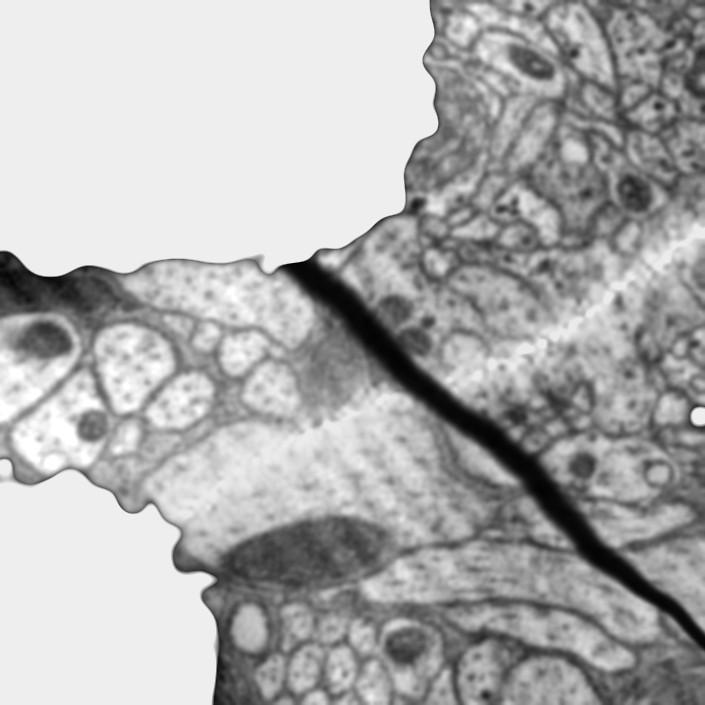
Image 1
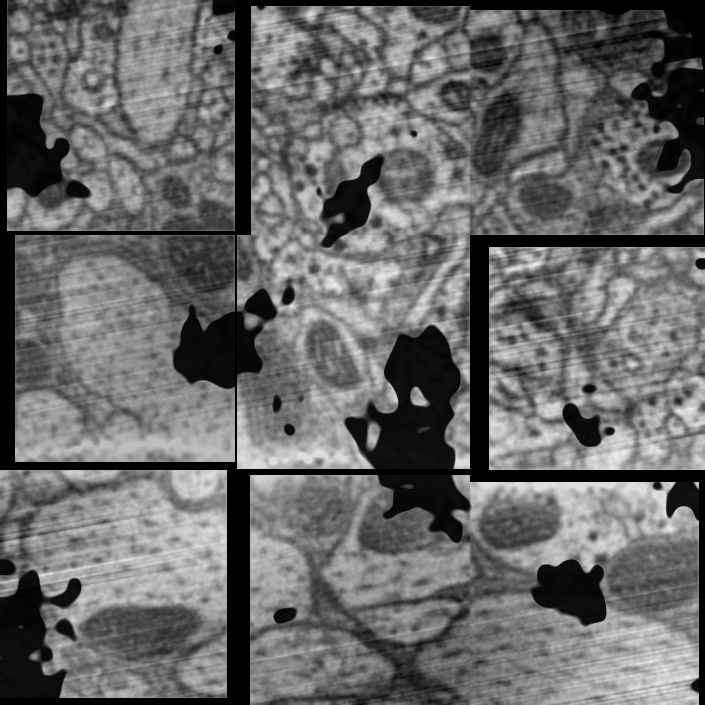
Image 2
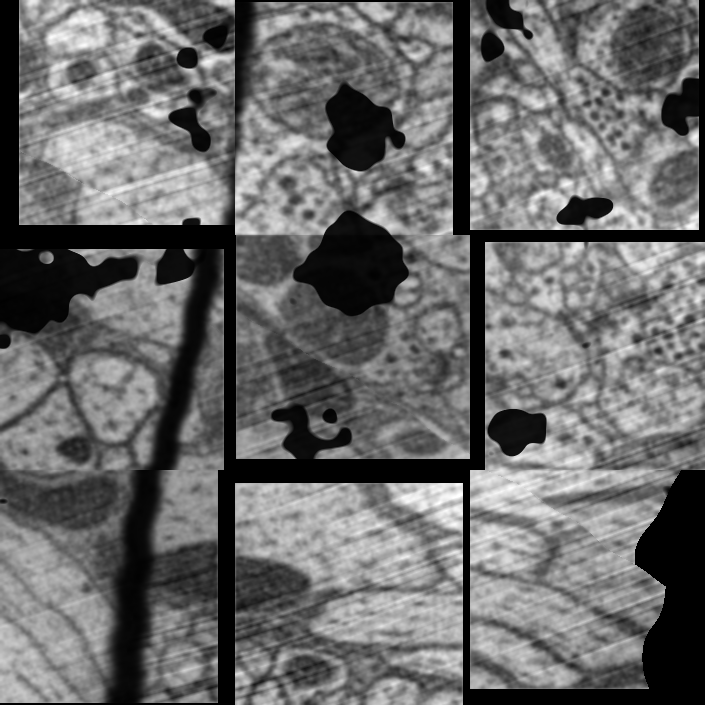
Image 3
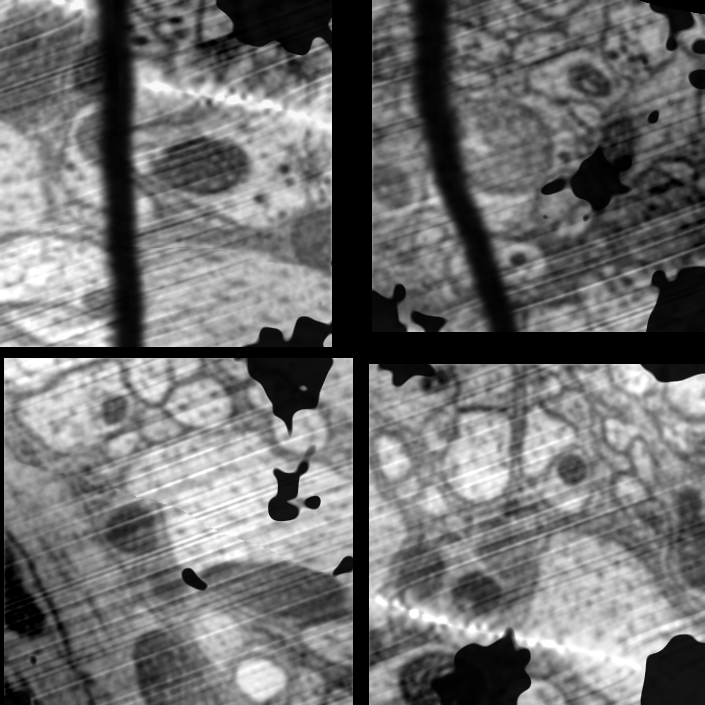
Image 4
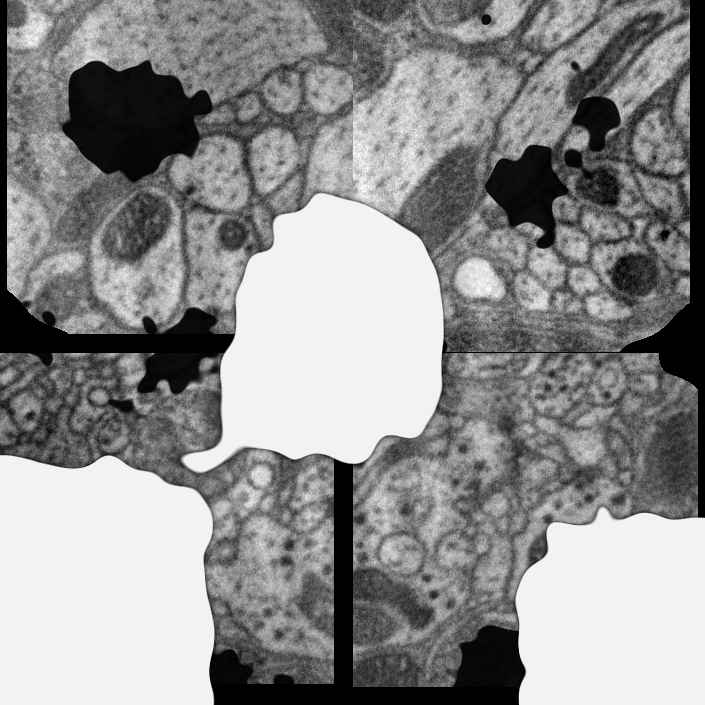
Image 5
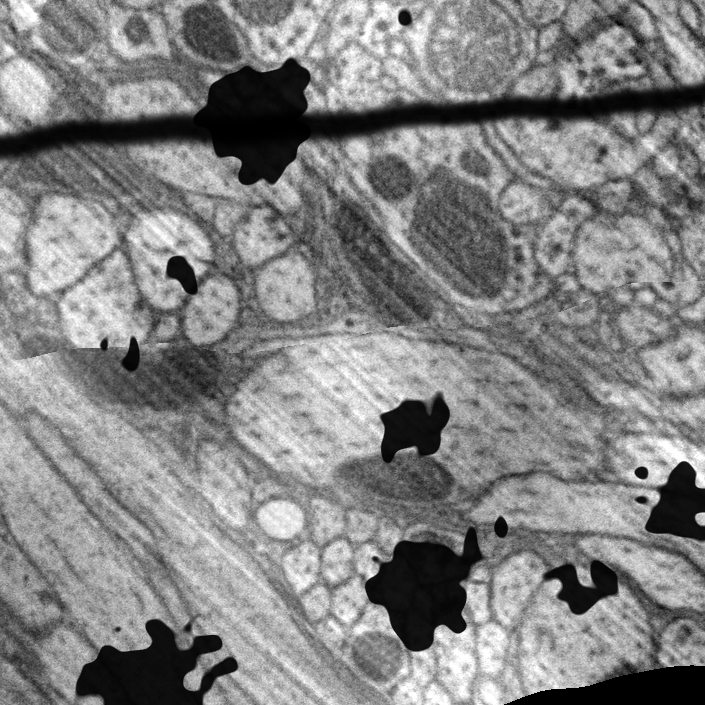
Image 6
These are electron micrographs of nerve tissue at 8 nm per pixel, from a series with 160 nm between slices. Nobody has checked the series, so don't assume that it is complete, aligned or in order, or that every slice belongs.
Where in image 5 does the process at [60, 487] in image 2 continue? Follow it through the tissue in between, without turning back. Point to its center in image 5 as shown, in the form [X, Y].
[284, 204]

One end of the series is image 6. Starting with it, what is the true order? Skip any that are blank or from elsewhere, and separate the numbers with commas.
6, 3, 1, 5, 4, 2

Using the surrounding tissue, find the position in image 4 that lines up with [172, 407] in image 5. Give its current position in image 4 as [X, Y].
[520, 106]

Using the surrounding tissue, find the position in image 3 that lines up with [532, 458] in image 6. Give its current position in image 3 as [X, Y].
[407, 572]

